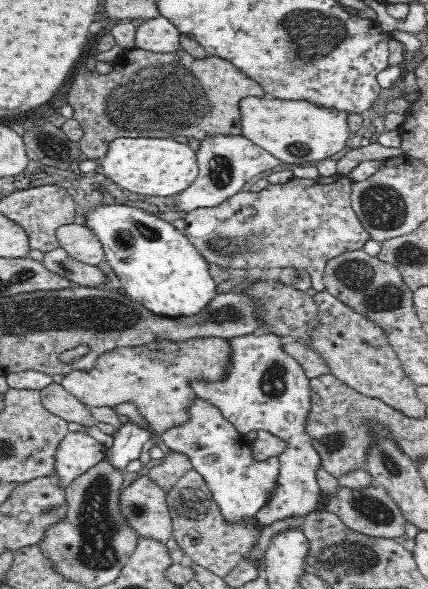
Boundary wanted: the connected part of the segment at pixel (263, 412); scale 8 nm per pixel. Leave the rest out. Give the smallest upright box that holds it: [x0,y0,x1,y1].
[191,331,322,526]

